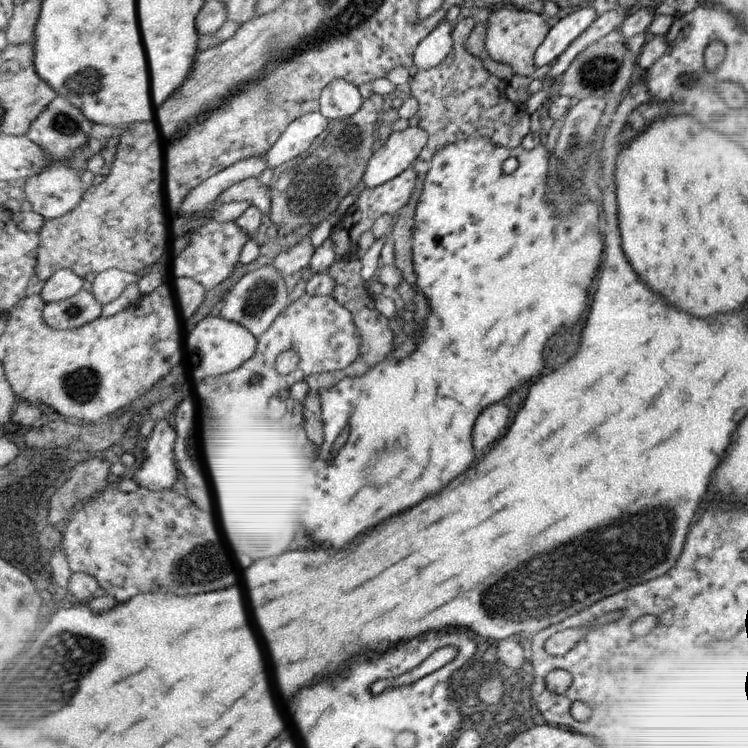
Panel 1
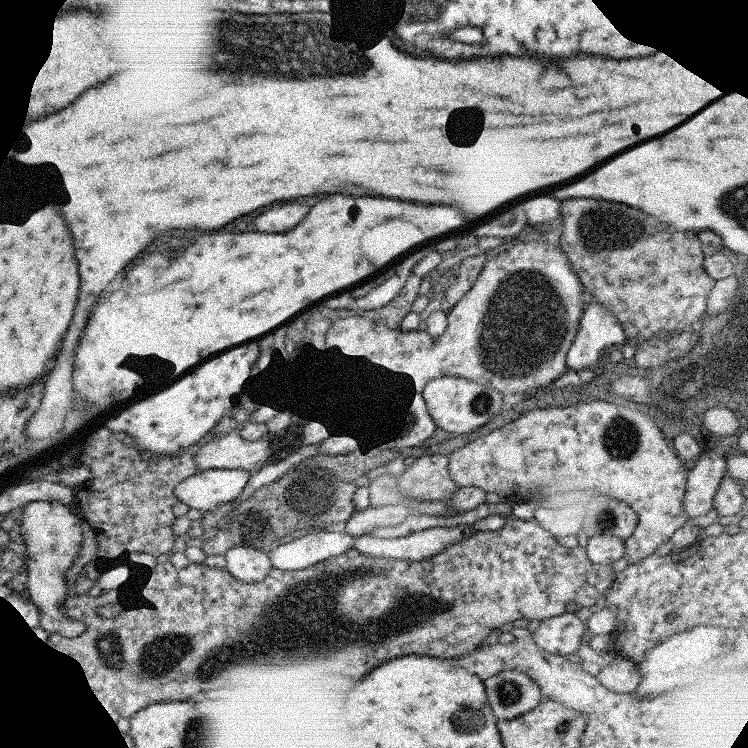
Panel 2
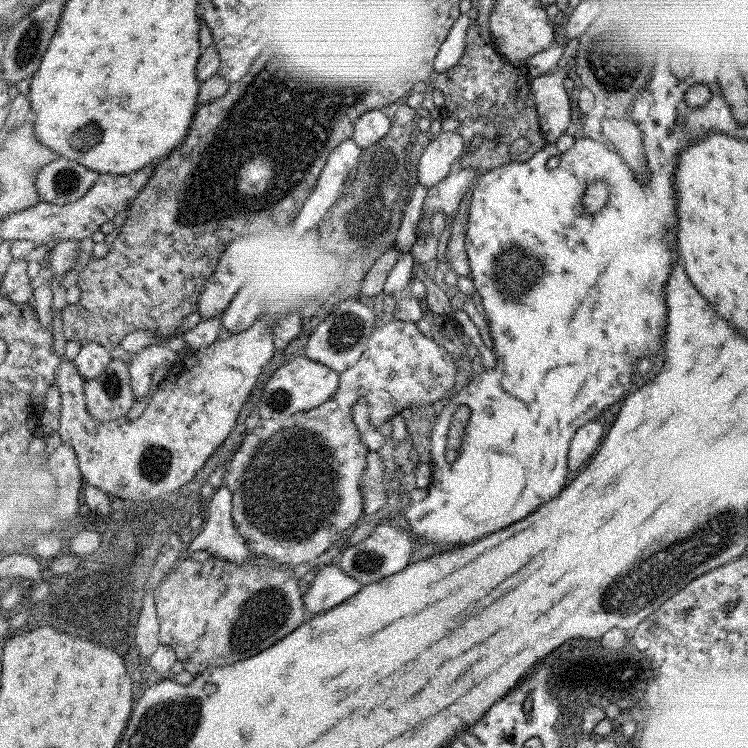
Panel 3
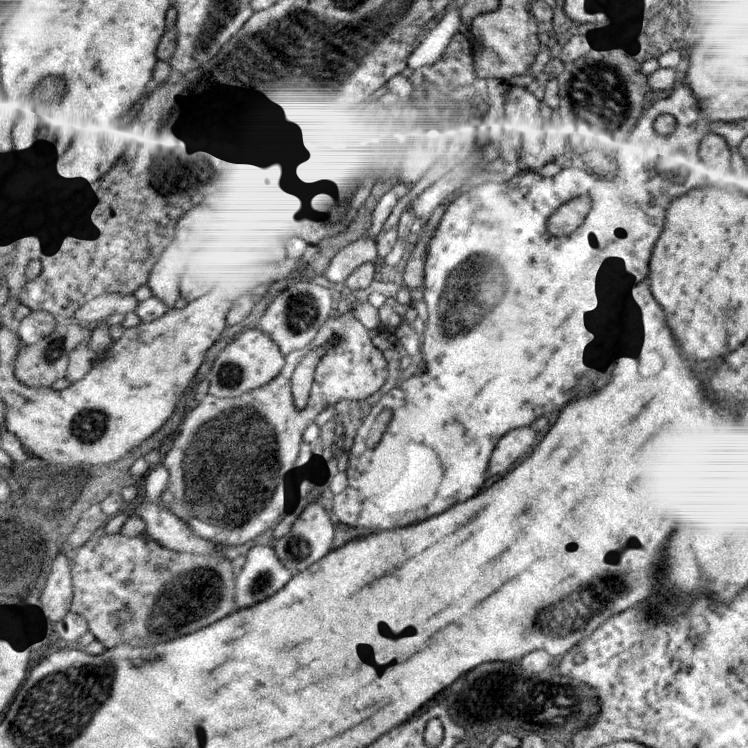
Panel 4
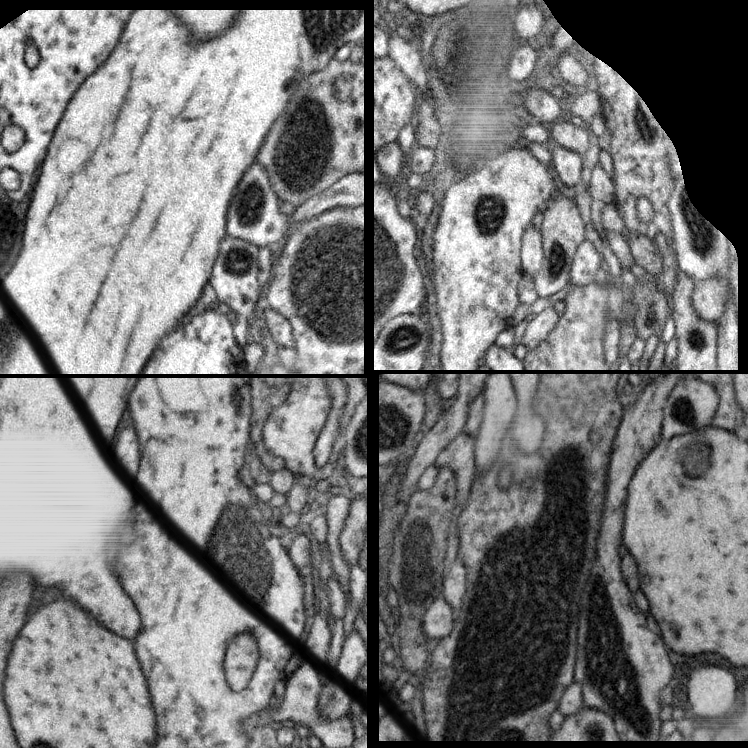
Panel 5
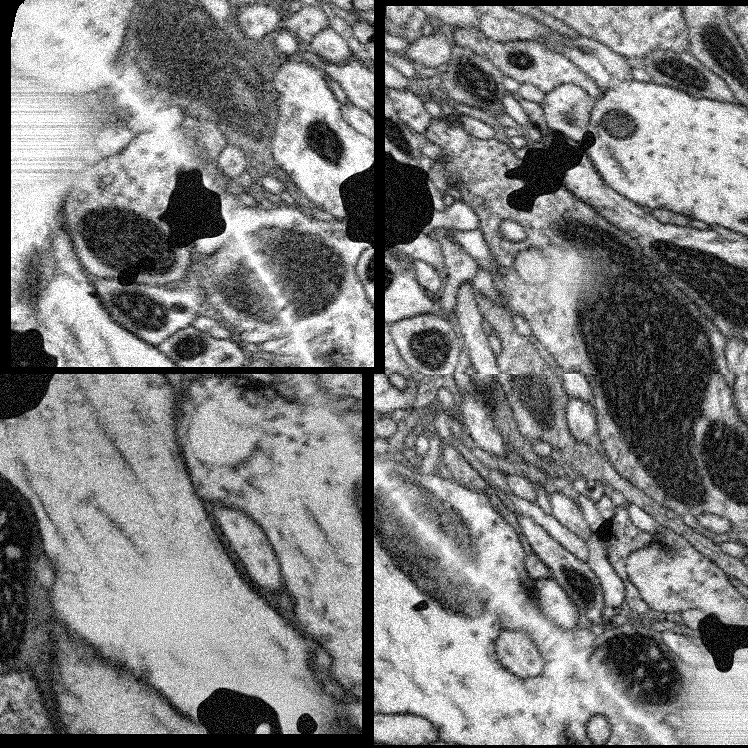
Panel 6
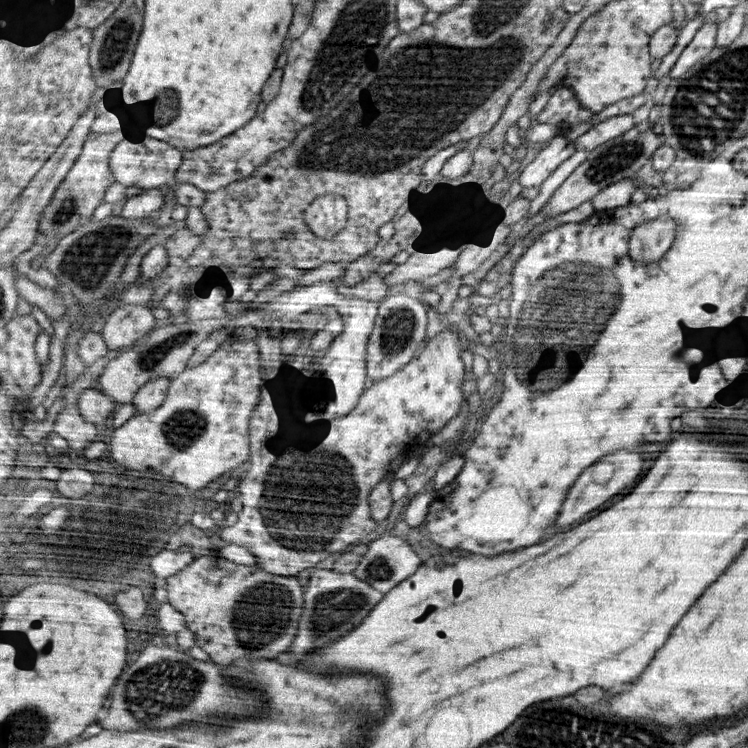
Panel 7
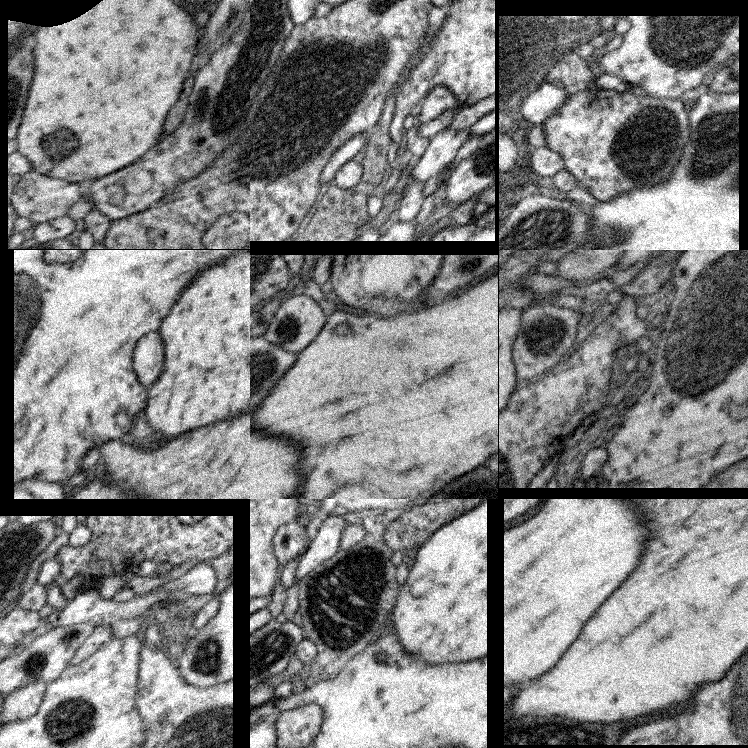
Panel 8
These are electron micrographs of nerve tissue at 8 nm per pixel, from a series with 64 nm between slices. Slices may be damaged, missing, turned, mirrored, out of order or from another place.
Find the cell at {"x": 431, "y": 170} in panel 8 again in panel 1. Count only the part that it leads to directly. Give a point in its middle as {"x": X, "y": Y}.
{"x": 399, "y": 153}

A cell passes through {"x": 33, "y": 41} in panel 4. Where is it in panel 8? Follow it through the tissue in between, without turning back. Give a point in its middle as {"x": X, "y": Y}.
{"x": 112, "y": 56}

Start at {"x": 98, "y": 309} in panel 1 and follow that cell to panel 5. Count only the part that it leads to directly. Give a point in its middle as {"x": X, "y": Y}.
{"x": 562, "y": 228}

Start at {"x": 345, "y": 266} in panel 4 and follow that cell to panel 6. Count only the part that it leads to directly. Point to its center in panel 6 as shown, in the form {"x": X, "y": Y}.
{"x": 477, "y": 423}

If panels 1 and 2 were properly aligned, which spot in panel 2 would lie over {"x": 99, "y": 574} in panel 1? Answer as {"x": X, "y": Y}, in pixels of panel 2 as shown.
{"x": 694, "y": 265}

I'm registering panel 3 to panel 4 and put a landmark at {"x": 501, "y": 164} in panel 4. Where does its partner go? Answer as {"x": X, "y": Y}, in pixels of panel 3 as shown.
{"x": 518, "y": 147}

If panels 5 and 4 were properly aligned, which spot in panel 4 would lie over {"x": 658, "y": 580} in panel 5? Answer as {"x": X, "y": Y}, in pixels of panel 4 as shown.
{"x": 143, "y": 23}

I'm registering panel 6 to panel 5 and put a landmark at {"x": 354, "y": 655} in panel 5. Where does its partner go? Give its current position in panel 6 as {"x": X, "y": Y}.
{"x": 559, "y": 503}

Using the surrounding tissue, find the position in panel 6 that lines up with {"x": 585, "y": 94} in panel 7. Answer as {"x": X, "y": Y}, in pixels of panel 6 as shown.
{"x": 643, "y": 556}

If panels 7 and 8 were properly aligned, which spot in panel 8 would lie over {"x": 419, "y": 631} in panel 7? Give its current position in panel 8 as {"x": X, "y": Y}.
{"x": 319, "y": 403}

